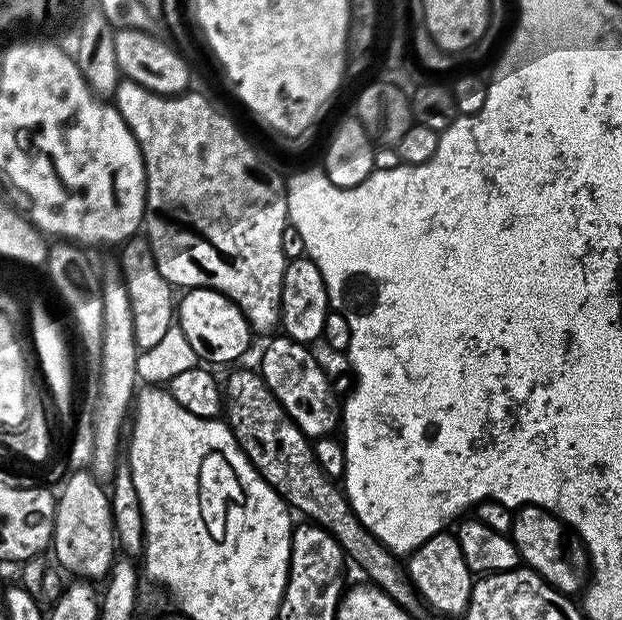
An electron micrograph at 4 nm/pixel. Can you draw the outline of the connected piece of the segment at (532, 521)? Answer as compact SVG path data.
M522 506L512 516L511 538L520 558L525 559L530 570L536 571L546 582L562 594L575 595L586 586L589 577L589 557L582 544L567 536L566 528L557 516L541 507Z

